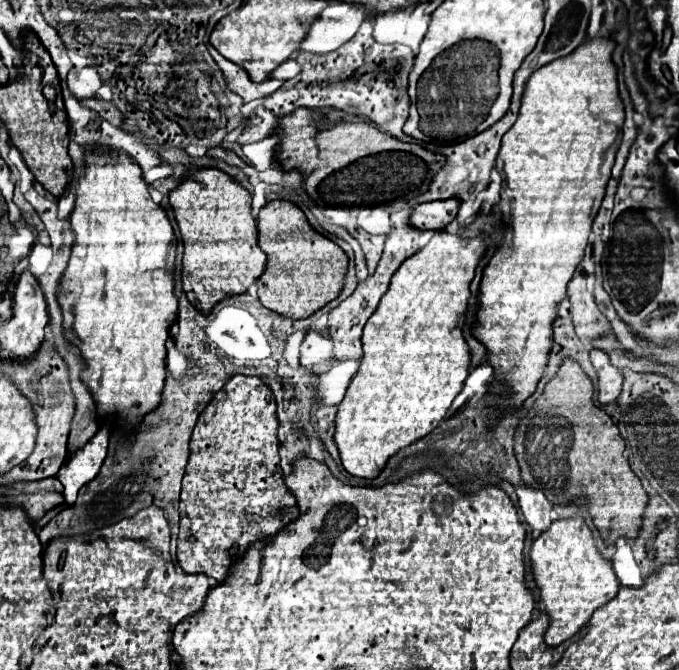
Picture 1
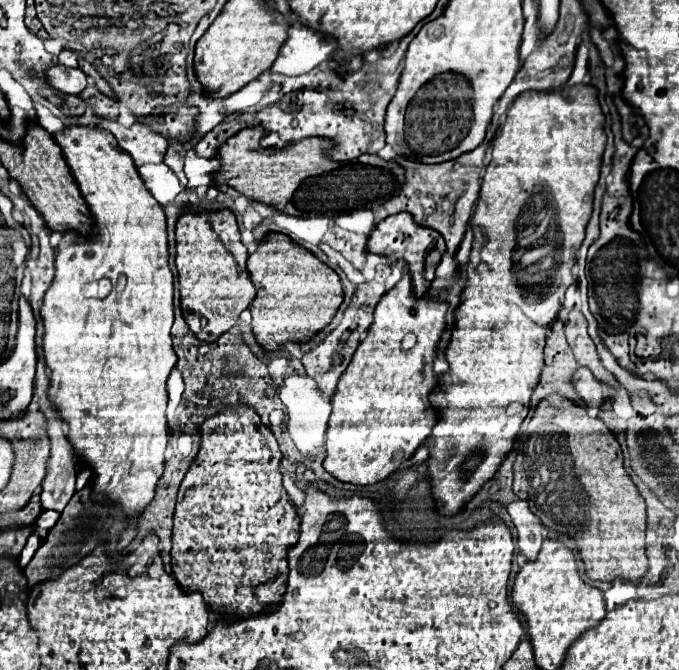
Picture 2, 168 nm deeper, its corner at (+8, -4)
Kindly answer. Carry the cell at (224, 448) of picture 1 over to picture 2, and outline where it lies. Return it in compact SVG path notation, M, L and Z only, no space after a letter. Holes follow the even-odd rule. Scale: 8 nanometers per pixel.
M244 402L228 406L224 412L206 418L200 426L200 450L190 464L178 492L172 534L172 572L186 590L198 590L212 612L216 608L236 608L236 616L260 612L264 604L278 604L288 576L286 550L298 540L300 516L290 502L278 464L282 452L268 426Z

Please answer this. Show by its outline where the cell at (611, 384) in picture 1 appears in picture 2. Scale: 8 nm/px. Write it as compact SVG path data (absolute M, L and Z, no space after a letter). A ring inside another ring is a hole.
M580 366L574 372L574 386L580 394L580 398L586 402L586 406L602 406L604 404L604 384L592 376L592 372L586 366Z

